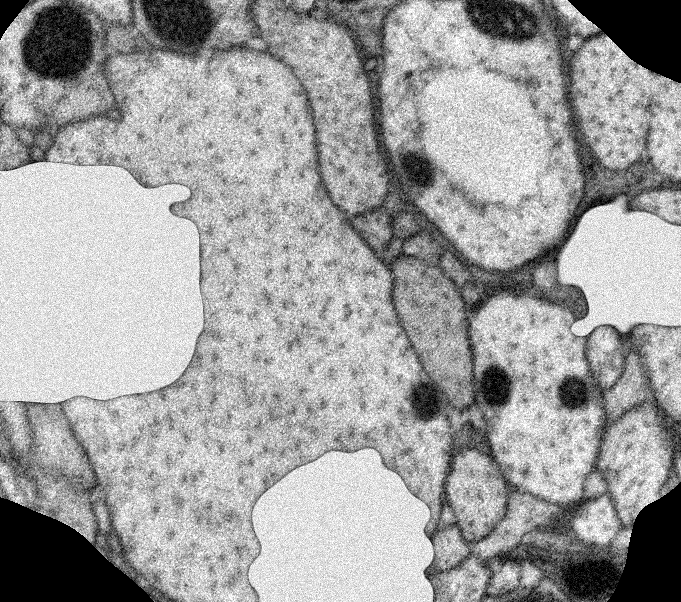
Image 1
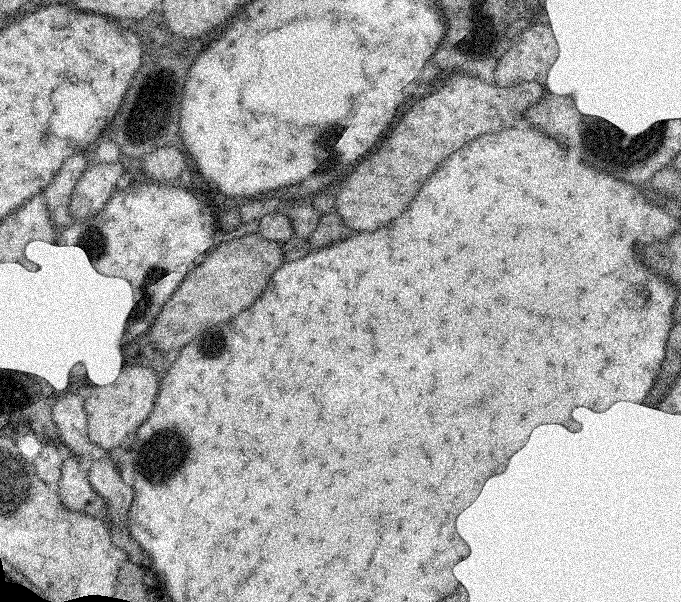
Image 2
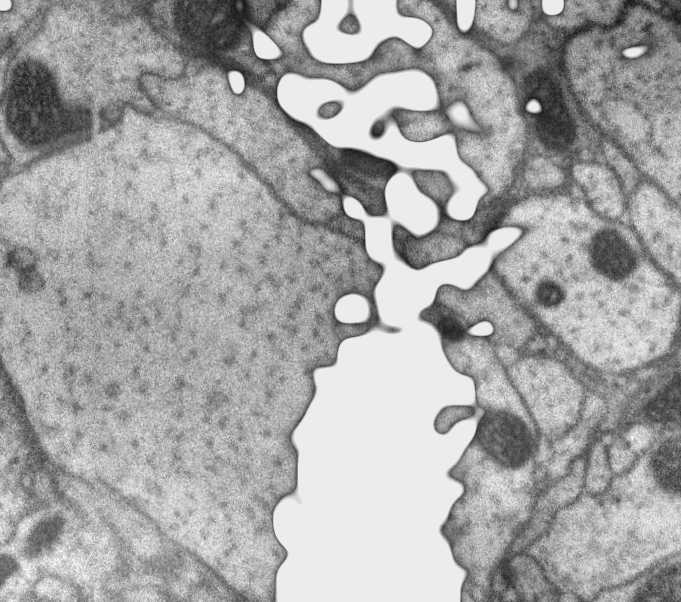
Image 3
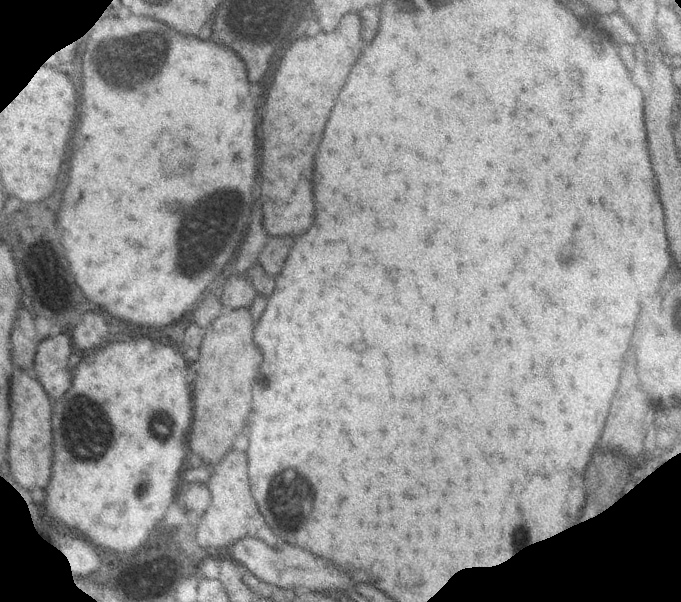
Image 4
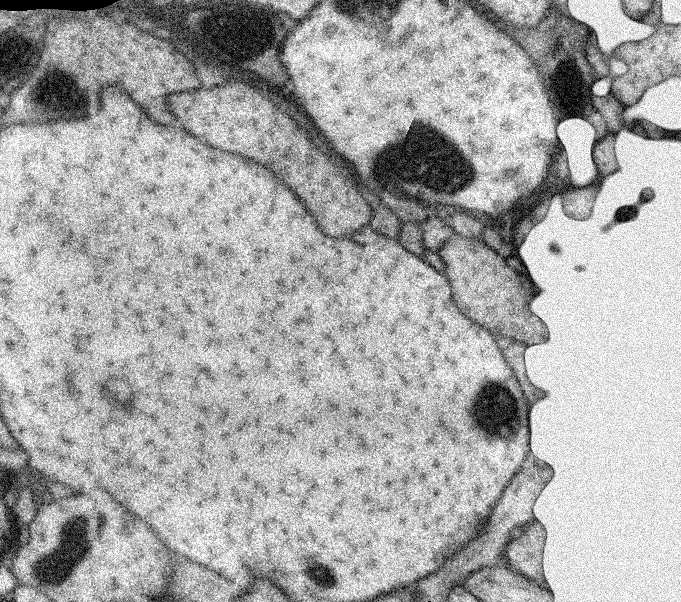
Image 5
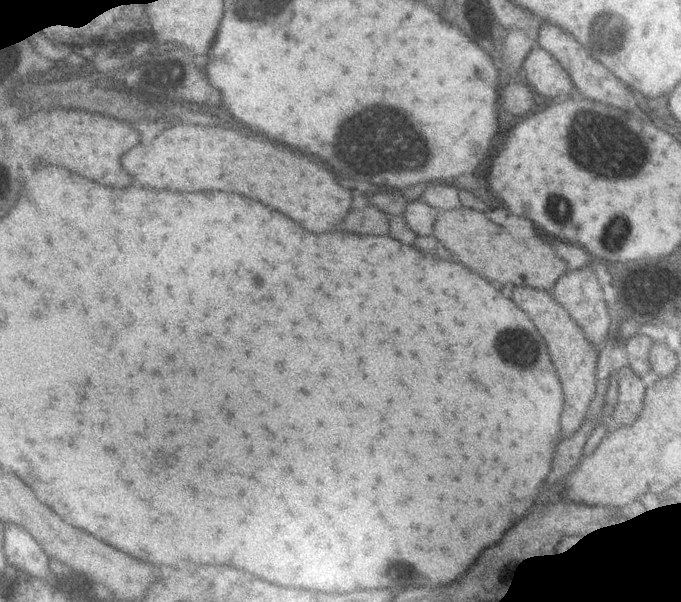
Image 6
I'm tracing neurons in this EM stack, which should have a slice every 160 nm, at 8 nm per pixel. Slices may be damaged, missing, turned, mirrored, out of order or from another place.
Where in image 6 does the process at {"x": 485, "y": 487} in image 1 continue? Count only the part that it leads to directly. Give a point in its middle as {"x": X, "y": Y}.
{"x": 576, "y": 357}

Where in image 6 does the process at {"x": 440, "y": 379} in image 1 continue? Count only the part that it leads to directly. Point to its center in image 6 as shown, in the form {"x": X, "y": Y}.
{"x": 489, "y": 250}

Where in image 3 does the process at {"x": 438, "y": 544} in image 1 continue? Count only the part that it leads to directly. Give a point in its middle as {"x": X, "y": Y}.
{"x": 563, "y": 493}

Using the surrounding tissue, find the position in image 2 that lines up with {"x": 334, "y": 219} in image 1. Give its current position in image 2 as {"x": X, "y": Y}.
{"x": 377, "y": 243}

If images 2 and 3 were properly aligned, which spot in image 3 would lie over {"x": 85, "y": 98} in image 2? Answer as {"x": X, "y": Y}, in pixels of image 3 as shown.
{"x": 605, "y": 107}

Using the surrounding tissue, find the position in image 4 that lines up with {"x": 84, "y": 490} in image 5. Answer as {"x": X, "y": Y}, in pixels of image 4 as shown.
{"x": 650, "y": 292}

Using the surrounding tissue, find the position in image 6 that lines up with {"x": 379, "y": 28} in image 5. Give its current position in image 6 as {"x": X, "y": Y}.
{"x": 277, "y": 23}

